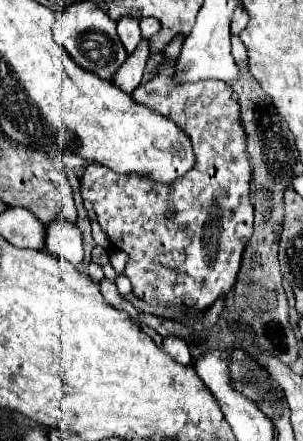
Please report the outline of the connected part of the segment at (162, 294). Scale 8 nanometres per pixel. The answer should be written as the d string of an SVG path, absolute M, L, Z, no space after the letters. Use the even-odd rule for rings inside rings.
M176 59L158 65L156 75L146 85L140 85L132 97L178 123L178 127L192 139L196 165L172 185L158 185L144 177L118 175L104 165L90 163L82 175L80 193L84 199L92 201L98 223L108 233L112 245L130 255L124 273L132 281L134 295L144 301L180 299L192 307L194 313L196 309L208 309L218 297L228 295L236 283L242 253L254 231L254 205L250 201L252 165L246 151L246 131L240 121L240 103L234 99L232 87L218 79L178 85L174 83L174 67ZM168 207L176 209L172 219L166 215Z

